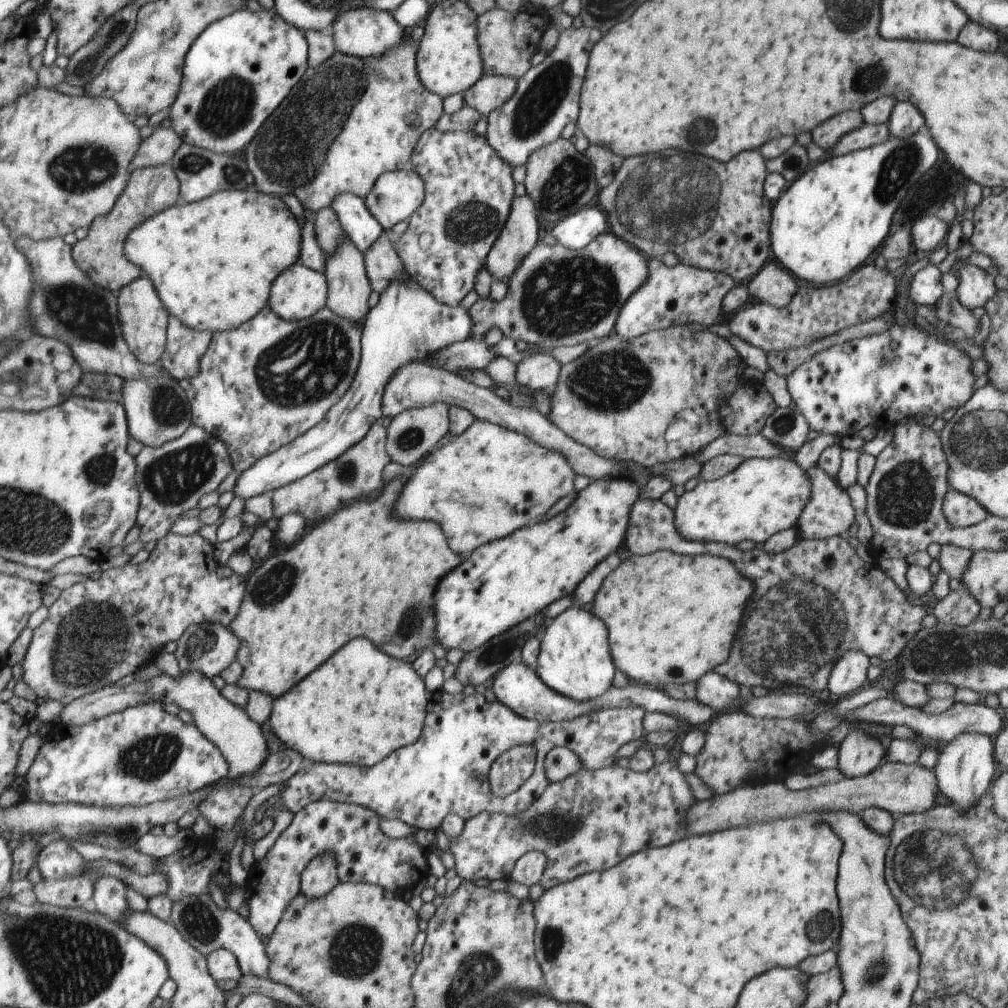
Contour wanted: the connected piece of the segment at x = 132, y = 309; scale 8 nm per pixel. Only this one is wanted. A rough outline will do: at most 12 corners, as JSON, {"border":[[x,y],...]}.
{"border":[[146,274],[117,293],[122,336],[158,363],[169,313]]}

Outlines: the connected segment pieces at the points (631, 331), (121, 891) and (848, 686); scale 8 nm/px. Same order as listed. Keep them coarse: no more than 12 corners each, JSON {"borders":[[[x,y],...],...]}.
{"borders":[[[648,258],[622,338],[720,320],[731,276]],[[118,877],[93,881],[94,909],[113,921],[130,909]],[[846,651],[827,678],[832,697],[854,694],[866,682],[869,656]]]}

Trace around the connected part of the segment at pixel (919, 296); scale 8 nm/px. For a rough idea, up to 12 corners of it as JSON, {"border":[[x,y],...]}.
{"border":[[928,265],[911,278],[916,305],[935,305],[942,296],[942,273]]}

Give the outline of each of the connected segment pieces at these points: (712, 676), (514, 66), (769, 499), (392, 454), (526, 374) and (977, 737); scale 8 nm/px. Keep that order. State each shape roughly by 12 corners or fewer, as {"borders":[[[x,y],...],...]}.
{"borders":[[[718,671],[695,684],[695,698],[716,714],[738,704],[739,685]],[[528,1],[477,18],[486,75],[519,79],[550,27]],[[752,457],[674,509],[691,541],[762,544],[796,526],[813,484]],[[450,405],[406,409],[391,420],[391,462],[412,466],[449,432]],[[548,352],[517,364],[517,384],[534,392],[551,391],[560,362]],[[958,733],[935,764],[938,788],[961,811],[993,784],[988,735]]]}

